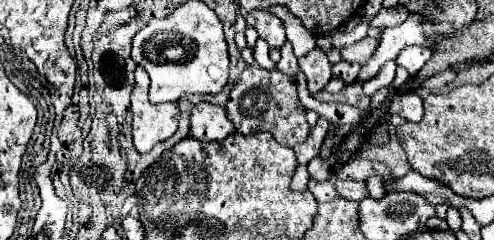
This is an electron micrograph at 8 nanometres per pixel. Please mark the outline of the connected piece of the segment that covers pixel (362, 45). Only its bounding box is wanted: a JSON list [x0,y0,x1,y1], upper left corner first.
[340,36,378,64]

